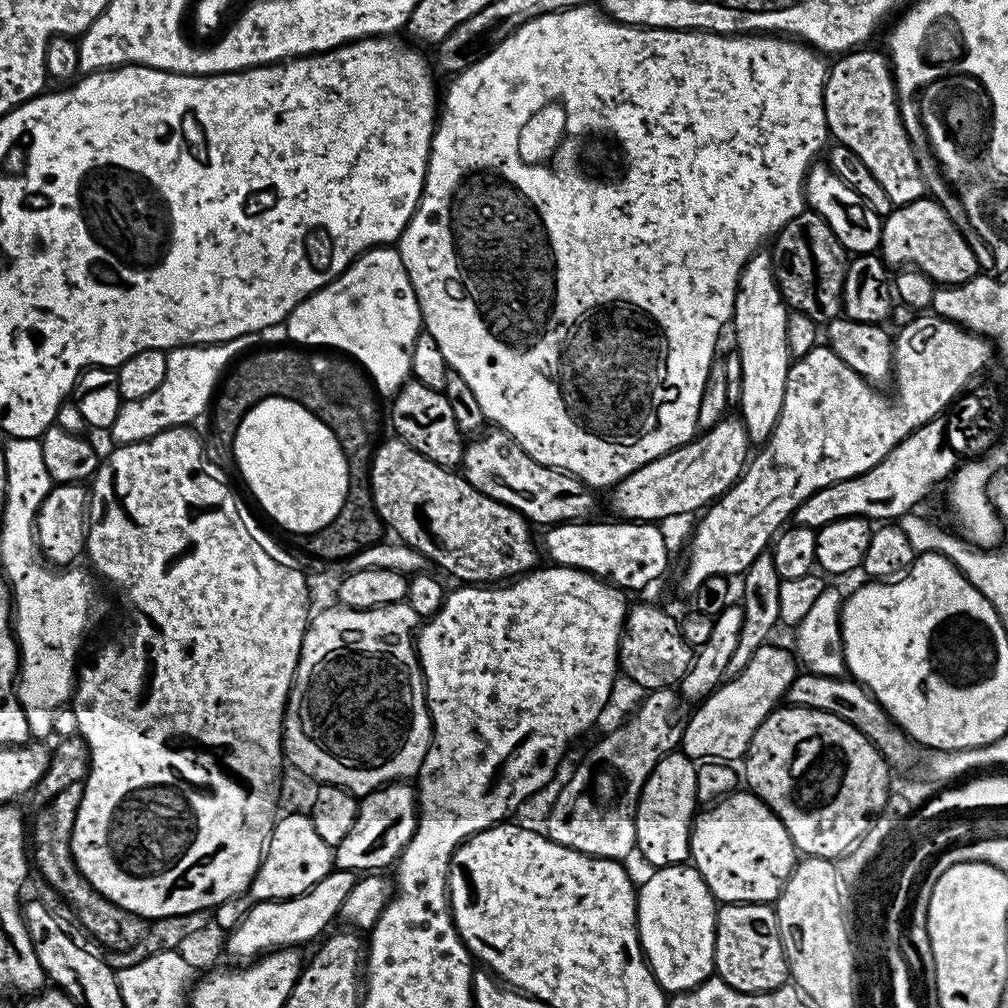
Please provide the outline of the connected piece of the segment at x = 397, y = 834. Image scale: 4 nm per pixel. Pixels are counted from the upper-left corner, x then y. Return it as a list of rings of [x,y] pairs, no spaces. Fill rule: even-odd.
[[[393,782],[386,784],[375,792],[368,793],[359,801],[354,818],[354,826],[350,826],[350,834],[342,838],[334,846],[334,864],[341,872],[355,872],[357,874],[372,874],[377,870],[384,870],[387,866],[395,865],[404,853],[404,848],[412,841],[412,835],[416,833],[416,822],[418,819],[418,796],[408,782]]]

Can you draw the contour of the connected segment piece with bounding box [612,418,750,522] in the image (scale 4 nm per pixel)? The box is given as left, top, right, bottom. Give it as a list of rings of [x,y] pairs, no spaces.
[[[739,418],[720,420],[709,432],[701,431],[699,435],[688,441],[680,448],[661,451],[653,460],[641,468],[633,467],[628,476],[621,476],[615,481],[616,489],[612,492],[612,508],[617,517],[625,521],[663,522],[671,516],[684,516],[687,512],[699,513],[720,499],[740,478],[749,459],[750,441],[744,422]]]

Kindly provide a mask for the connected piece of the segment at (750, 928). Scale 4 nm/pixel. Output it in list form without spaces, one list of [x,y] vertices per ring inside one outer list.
[[[720,904],[716,909],[714,972],[739,992],[770,992],[789,979],[776,909],[772,904]]]

